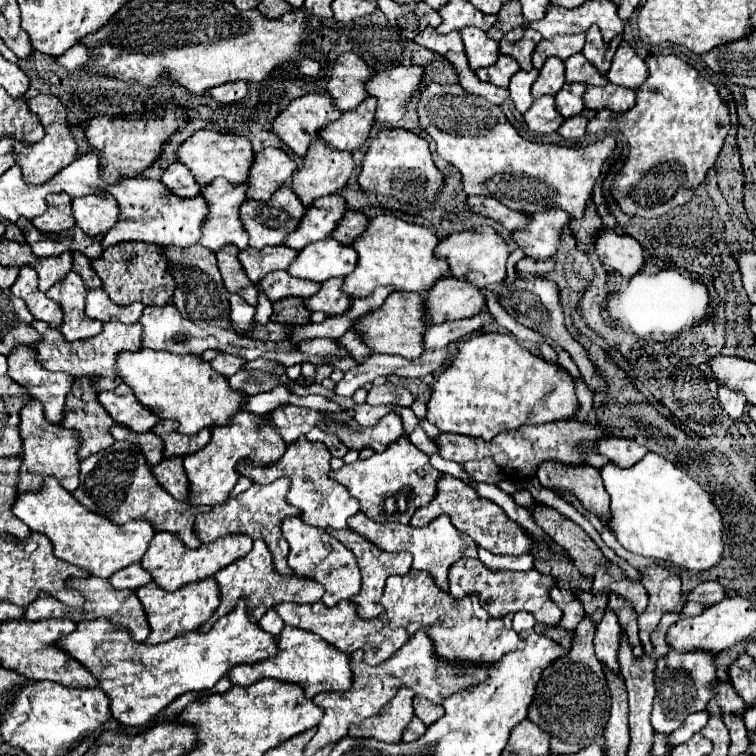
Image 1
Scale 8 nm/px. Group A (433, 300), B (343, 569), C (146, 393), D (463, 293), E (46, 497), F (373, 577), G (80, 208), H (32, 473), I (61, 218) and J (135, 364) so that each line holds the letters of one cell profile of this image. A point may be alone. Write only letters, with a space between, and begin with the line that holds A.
A D
B
C J
E
F
G
H
I

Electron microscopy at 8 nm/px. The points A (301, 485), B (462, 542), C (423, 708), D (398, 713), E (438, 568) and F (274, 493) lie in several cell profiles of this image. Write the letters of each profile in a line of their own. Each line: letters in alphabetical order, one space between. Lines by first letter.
A
B E
C
D
F

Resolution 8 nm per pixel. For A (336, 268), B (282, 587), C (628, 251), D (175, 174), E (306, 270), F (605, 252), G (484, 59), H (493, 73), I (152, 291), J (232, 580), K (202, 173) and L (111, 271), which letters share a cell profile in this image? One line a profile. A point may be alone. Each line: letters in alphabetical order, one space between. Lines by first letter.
A E
B J
C F
D
G
H
I L
K

